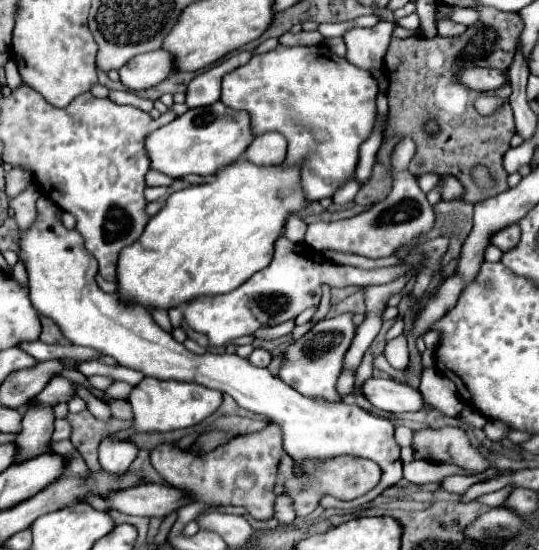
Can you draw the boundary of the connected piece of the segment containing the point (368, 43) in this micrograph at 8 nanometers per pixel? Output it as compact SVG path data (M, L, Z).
M380 20L372 28L351 28L343 34L347 44L347 60L359 68L375 70L383 64L383 56L391 42L391 32L395 24Z

